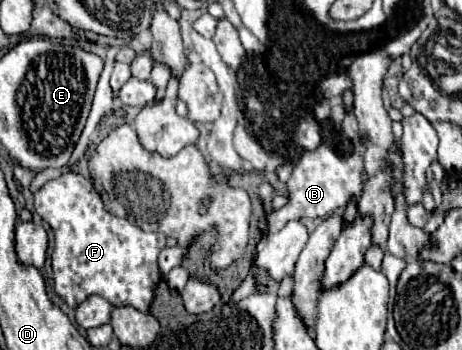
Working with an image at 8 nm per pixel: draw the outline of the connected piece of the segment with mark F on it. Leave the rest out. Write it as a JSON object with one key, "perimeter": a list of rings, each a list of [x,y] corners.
{"perimeter":[[[69,172],[67,178],[63,176],[59,180],[45,182],[43,188],[35,194],[35,212],[51,226],[55,234],[55,248],[51,254],[53,282],[55,282],[55,292],[67,302],[67,306],[75,308],[87,296],[99,294],[105,300],[109,300],[113,306],[129,304],[141,312],[149,310],[149,304],[153,300],[153,290],[161,280],[157,266],[159,252],[165,248],[165,236],[161,232],[143,232],[141,228],[129,224],[127,220],[109,214],[103,206],[101,196],[91,186],[91,182],[77,172]]]}

